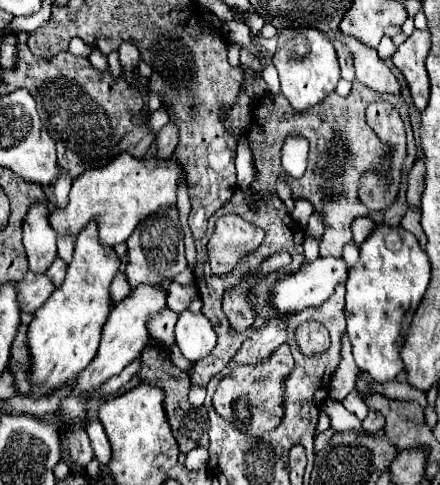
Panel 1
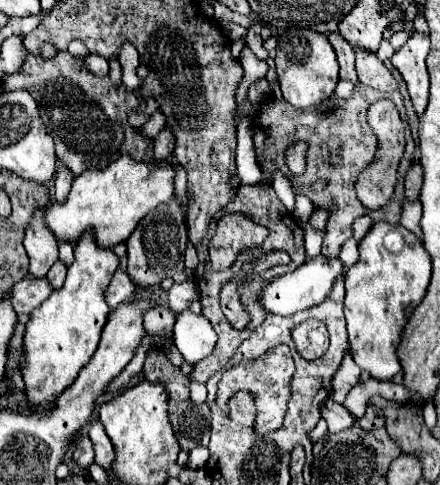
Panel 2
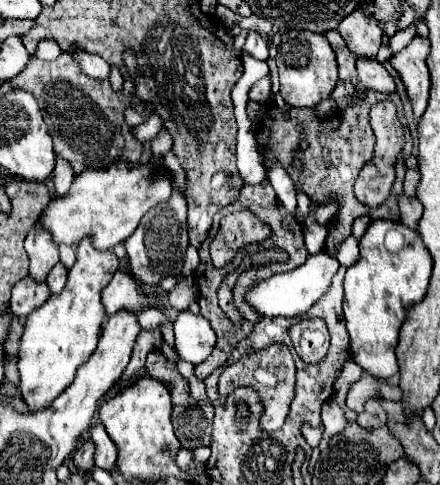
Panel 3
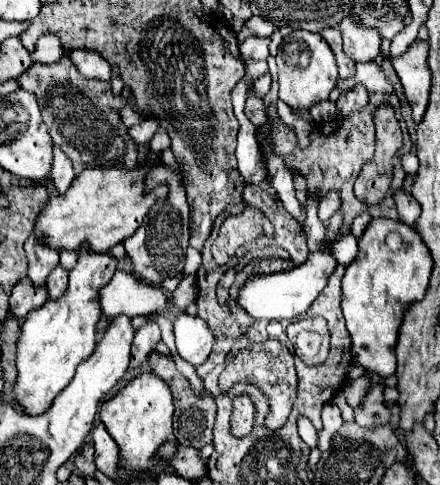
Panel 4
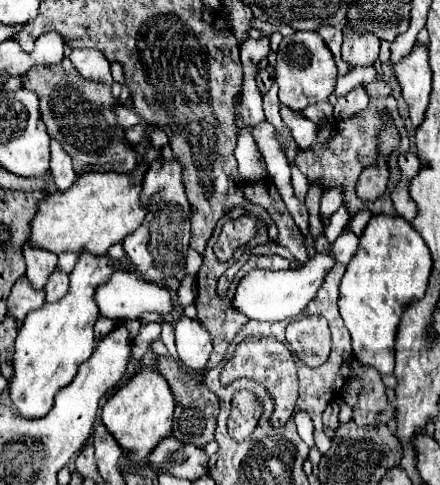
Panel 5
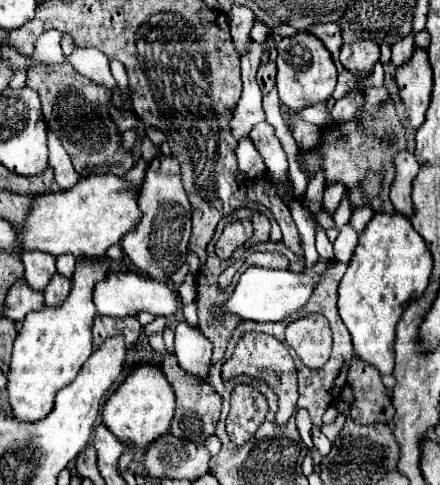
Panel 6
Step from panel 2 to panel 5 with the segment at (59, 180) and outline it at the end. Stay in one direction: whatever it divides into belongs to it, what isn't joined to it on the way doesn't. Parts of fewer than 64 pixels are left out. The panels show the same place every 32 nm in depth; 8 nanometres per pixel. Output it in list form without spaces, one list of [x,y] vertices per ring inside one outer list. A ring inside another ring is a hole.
[[[56,140],[50,142],[50,150],[52,150],[52,160],[50,160],[50,174],[54,178],[54,184],[60,192],[68,190],[72,186],[72,182],[76,180],[76,172],[72,168],[72,160],[70,156],[60,148],[60,144],[56,144]]]

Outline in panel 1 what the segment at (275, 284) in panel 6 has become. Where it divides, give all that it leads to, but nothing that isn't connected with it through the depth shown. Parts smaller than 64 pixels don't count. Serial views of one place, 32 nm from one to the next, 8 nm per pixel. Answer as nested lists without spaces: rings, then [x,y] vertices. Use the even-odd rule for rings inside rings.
[[[318,258],[312,264],[304,264],[296,274],[290,274],[284,280],[280,280],[274,286],[272,304],[276,310],[286,312],[286,314],[300,312],[308,306],[320,306],[322,302],[326,302],[332,296],[332,292],[338,284],[346,282],[346,278],[348,278],[348,266],[342,258]]]

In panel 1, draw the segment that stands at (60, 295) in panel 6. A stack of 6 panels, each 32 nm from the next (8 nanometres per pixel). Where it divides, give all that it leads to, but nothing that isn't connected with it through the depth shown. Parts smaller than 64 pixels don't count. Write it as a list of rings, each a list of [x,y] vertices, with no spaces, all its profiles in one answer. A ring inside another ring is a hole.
[[[58,256],[58,258],[52,262],[52,266],[48,268],[46,274],[50,276],[50,280],[52,280],[56,286],[60,286],[62,280],[64,280],[64,276],[66,276],[66,262]]]

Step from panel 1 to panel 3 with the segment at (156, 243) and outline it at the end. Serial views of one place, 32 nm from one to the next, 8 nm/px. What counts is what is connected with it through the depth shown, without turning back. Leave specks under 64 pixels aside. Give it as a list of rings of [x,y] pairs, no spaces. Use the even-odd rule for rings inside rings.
[[[174,188],[168,202],[158,204],[144,216],[136,232],[124,242],[130,258],[130,274],[138,284],[158,286],[166,276],[176,276],[184,264],[184,252],[188,248],[188,224],[186,224],[186,198]]]

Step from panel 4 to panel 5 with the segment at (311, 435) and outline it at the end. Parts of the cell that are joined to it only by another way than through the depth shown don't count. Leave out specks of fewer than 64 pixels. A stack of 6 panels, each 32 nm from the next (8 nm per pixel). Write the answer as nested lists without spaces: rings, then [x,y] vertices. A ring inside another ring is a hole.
[[[298,412],[296,414],[296,426],[298,426],[300,438],[312,448],[314,446],[314,426],[312,426],[312,422],[310,422],[306,412]]]

